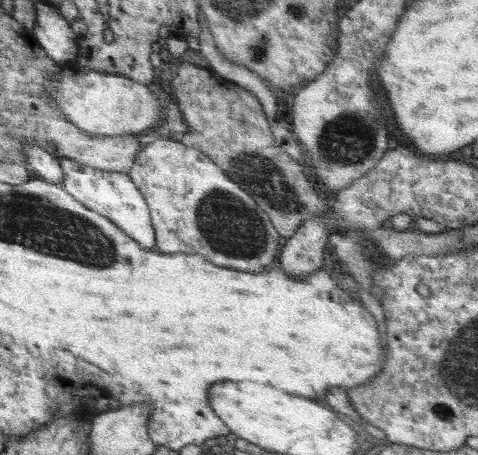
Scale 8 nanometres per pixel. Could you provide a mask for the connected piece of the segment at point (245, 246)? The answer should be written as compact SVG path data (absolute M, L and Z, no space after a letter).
M178 137L154 140L139 151L135 165L127 174L148 195L158 252L200 254L218 267L254 274L264 271L276 257L280 235L270 225L267 212L198 148L180 143Z

